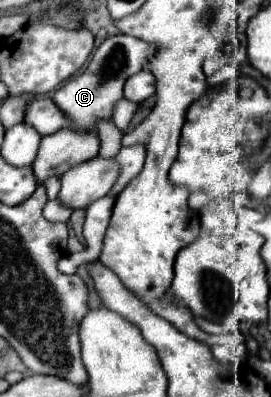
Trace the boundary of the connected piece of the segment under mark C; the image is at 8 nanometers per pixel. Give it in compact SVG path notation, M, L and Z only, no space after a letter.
M115 34L103 40L103 44L95 50L93 58L89 60L87 68L79 74L67 80L55 94L53 102L75 120L75 128L79 130L91 130L95 128L95 120L99 118L111 118L113 104L123 96L123 84L129 76L143 70L143 66L149 62L149 56L153 56L155 48L149 42L143 42L135 36Z

